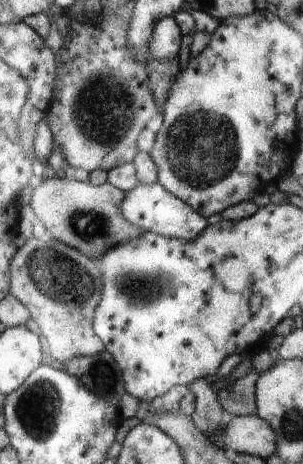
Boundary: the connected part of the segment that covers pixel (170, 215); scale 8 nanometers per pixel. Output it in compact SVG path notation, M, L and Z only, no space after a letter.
M155 183L149 186L138 184L134 190L126 194L123 204L121 204L121 214L133 224L139 226L144 232L155 232L166 238L183 238L183 240L193 240L199 234L206 231L209 222L201 213L190 208L185 202L179 200L165 189L161 184Z

